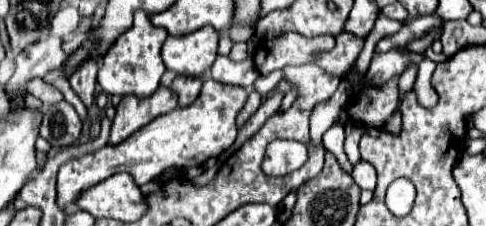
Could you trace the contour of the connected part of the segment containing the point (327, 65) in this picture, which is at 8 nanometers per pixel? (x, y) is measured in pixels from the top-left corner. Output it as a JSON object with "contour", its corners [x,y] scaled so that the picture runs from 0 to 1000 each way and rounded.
{"contour":[[[708,137],[691,164],[687,217],[663,226],[650,243],[650,279],[654,279],[654,296],[663,296],[667,323],[704,350],[733,279],[745,208],[749,208],[749,173]]]}

